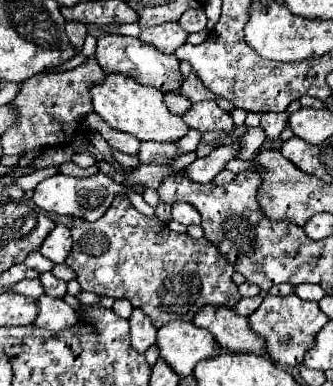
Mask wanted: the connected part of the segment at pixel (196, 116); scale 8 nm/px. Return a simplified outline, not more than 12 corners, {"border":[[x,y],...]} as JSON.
{"border":[[199,101],[183,115],[189,129],[225,131],[235,123],[215,101]]}

